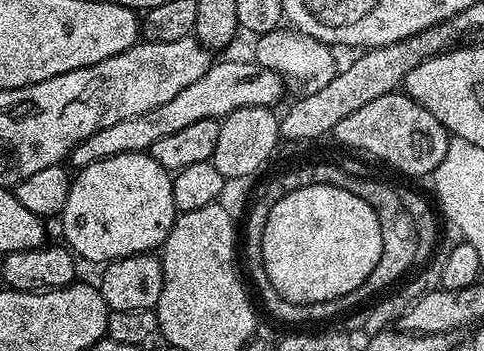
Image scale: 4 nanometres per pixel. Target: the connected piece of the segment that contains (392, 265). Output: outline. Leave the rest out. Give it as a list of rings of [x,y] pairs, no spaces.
[[[278,174],[266,185],[265,192],[254,201],[253,208],[250,209],[249,216],[245,219],[245,231],[243,227],[243,255],[253,255],[253,264],[247,268],[247,275],[249,274],[251,278],[257,279],[258,296],[256,295],[256,298],[259,303],[259,298],[261,298],[261,303],[265,306],[265,311],[271,318],[278,319],[281,323],[301,323],[297,325],[309,325],[305,323],[321,323],[324,319],[333,319],[336,315],[343,314],[348,307],[363,302],[368,295],[374,294],[373,296],[376,296],[382,290],[380,287],[384,283],[389,283],[396,275],[406,274],[410,270],[409,259],[413,259],[413,227],[409,227],[409,215],[405,215],[405,211],[401,211],[403,217],[395,219],[395,229],[381,231],[383,233],[383,253],[379,257],[379,265],[375,265],[375,269],[367,277],[367,281],[363,285],[359,285],[359,289],[355,289],[338,299],[323,301],[322,303],[296,303],[284,299],[275,289],[275,285],[271,285],[271,281],[265,272],[265,266],[261,264],[261,238],[269,210],[285,196],[285,181],[287,181],[287,177]]]

